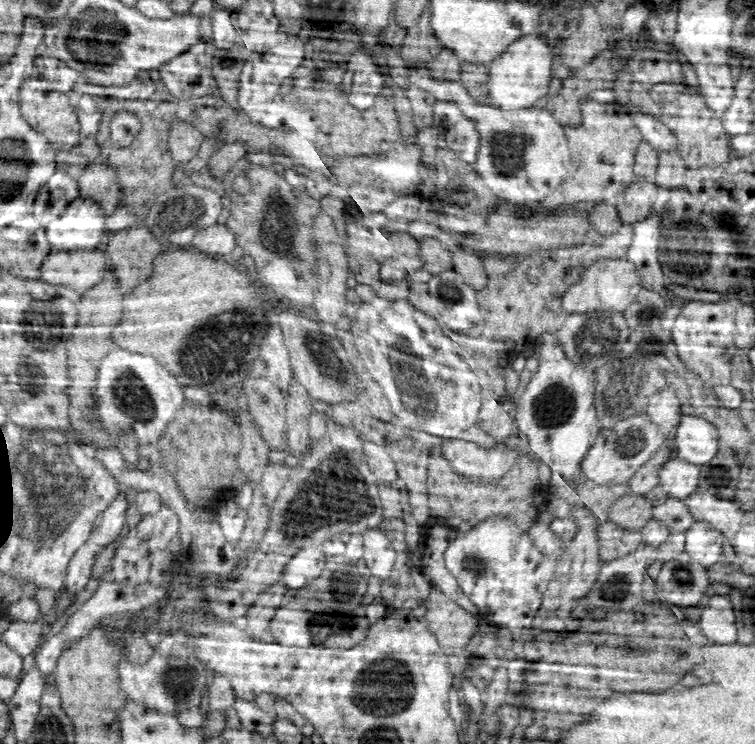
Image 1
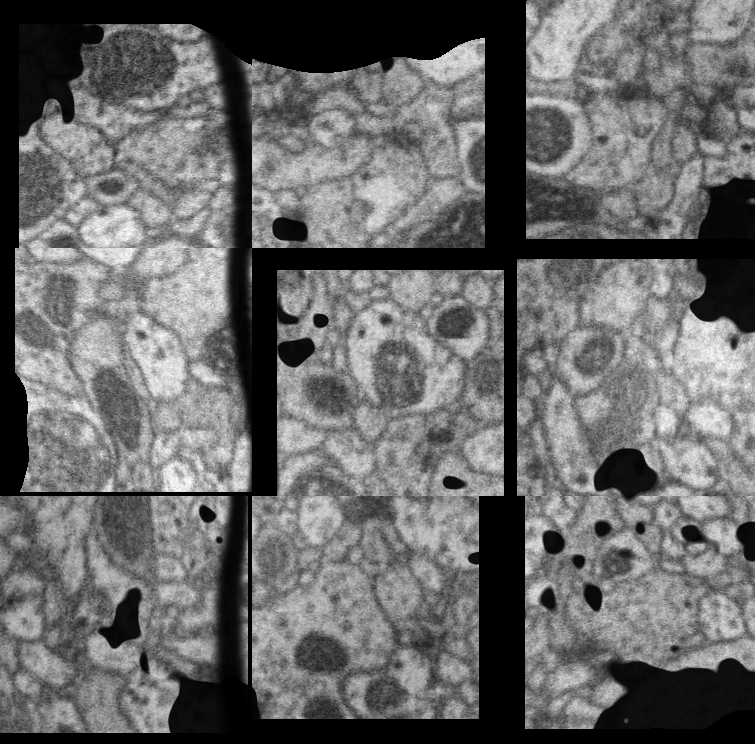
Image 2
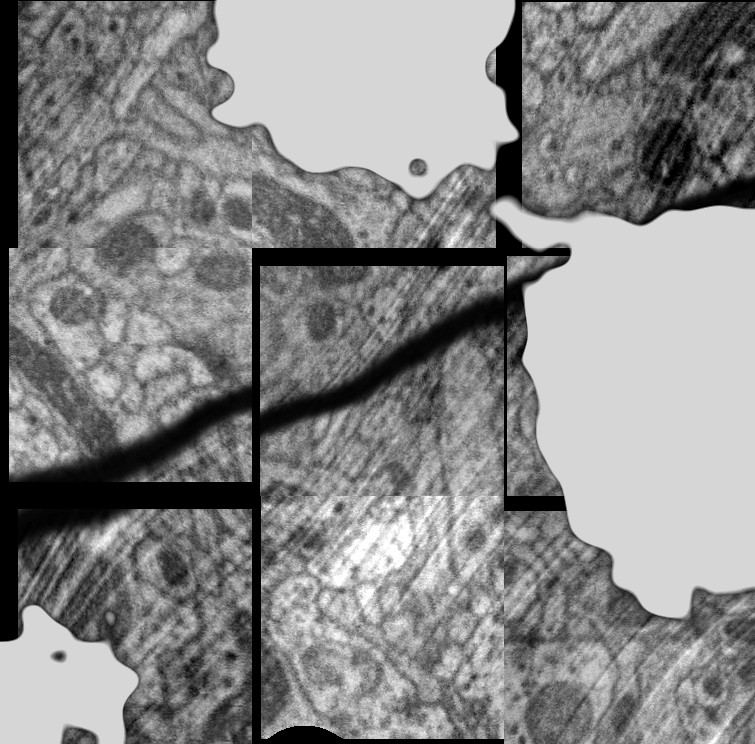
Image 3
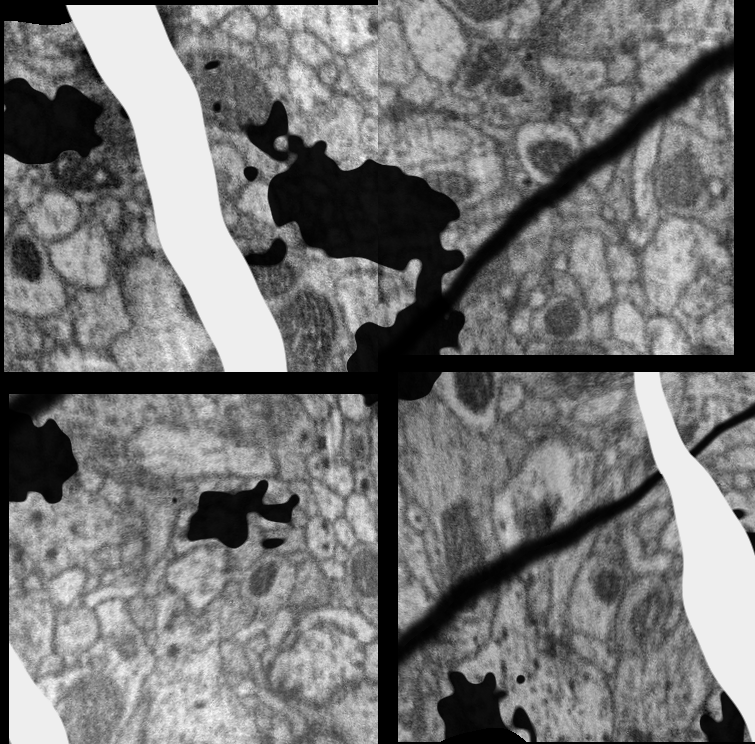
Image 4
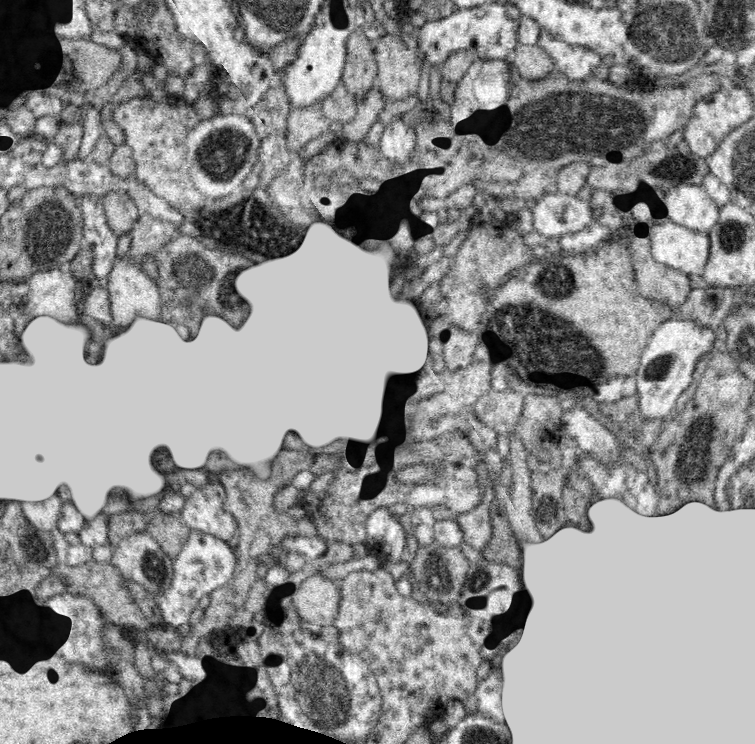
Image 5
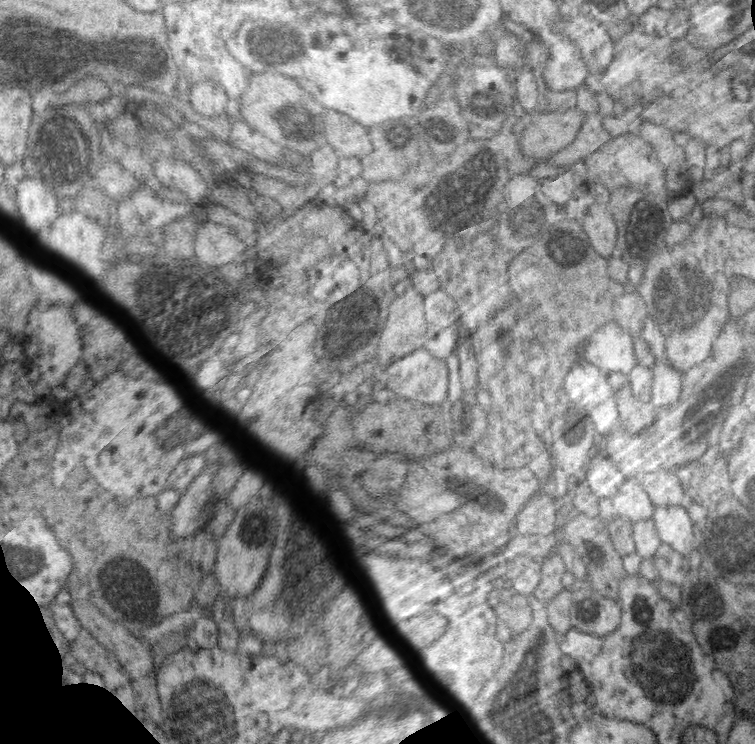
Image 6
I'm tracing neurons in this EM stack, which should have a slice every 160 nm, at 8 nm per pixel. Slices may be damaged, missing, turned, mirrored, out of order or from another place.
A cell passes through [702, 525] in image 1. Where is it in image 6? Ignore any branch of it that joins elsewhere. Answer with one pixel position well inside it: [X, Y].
[662, 489]

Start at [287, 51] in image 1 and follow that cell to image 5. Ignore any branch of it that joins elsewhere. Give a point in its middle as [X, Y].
[479, 96]

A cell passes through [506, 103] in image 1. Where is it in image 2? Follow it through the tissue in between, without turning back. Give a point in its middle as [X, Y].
[555, 52]

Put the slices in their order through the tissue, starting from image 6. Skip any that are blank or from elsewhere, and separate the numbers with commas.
6, 3, 4, 5, 2, 1

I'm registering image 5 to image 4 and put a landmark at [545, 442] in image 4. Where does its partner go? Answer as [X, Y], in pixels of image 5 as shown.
[606, 427]

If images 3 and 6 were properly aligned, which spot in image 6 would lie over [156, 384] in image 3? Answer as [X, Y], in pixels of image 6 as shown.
[626, 379]

